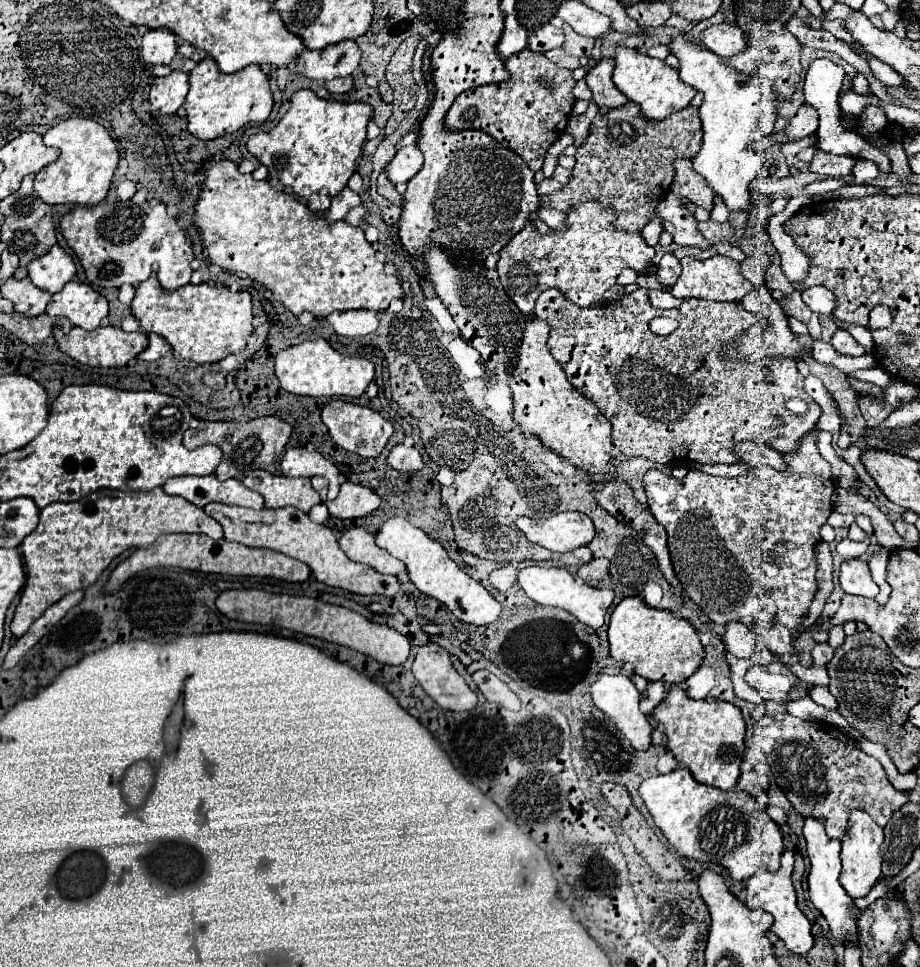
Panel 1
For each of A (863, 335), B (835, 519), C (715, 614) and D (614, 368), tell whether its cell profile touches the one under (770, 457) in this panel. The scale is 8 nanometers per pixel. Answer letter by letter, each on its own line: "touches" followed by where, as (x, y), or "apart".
A: apart
B: apart
C: touches (785, 465)
D: touches (757, 442)

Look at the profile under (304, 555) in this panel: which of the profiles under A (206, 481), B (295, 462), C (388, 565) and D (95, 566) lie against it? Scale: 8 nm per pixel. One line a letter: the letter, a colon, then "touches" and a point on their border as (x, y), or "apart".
A: touches (233, 505)
B: apart
C: touches (362, 562)
D: touches (215, 519)

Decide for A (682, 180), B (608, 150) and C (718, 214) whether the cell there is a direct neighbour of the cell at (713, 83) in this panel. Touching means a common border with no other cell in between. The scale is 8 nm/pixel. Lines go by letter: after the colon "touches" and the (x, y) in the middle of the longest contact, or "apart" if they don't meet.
A: touches (702, 178)
B: touches (700, 134)
C: touches (723, 202)

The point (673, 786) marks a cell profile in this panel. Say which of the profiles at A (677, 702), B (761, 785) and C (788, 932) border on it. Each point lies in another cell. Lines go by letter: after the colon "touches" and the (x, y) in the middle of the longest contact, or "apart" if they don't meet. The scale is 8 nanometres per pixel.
A: touches (705, 784)
B: touches (748, 792)
C: touches (769, 870)

